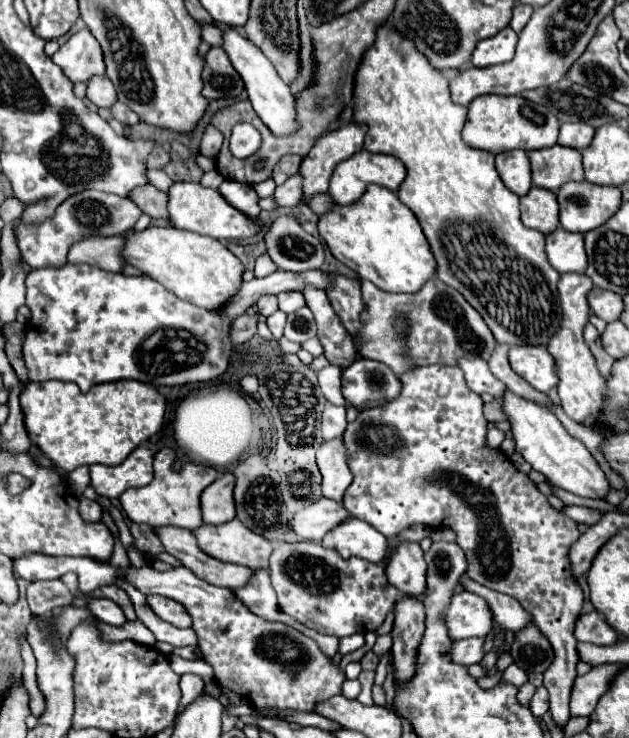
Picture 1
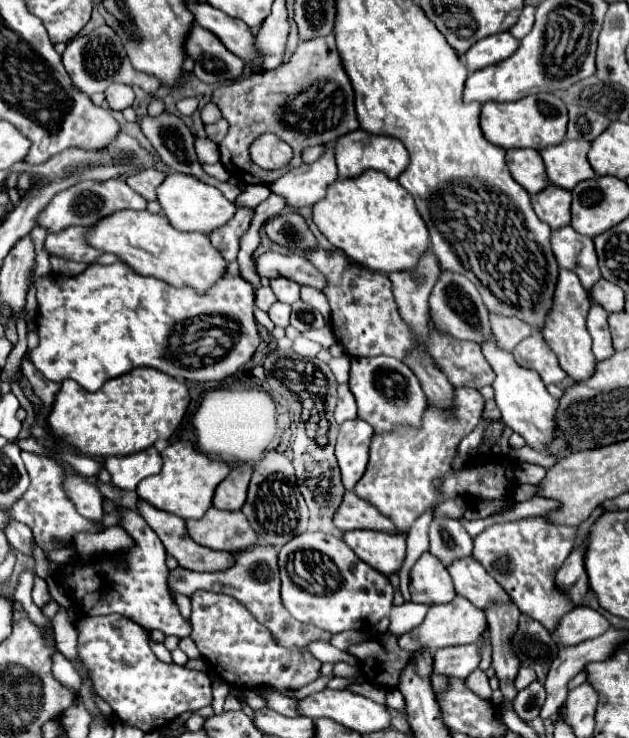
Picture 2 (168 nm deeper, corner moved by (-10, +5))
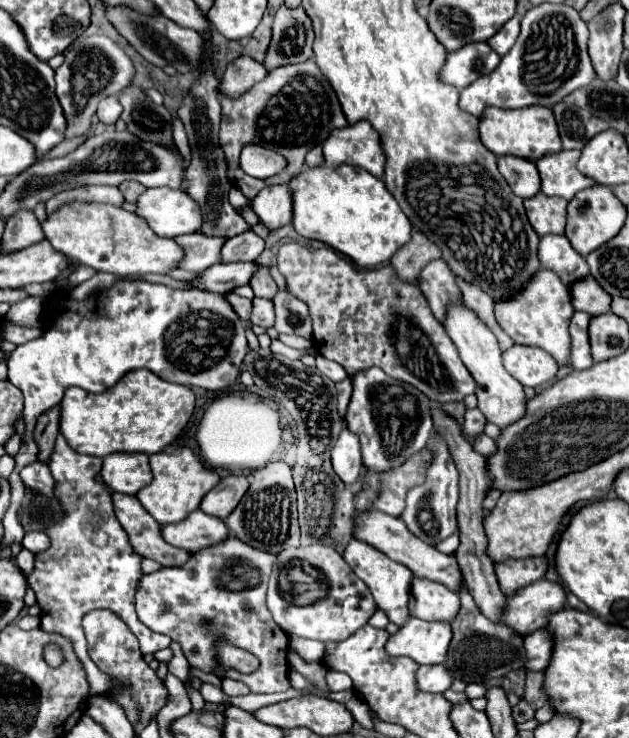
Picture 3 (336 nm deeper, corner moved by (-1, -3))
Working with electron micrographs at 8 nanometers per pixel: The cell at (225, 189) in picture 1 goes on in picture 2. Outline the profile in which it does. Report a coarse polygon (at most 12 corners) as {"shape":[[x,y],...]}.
{"shape":[[237,209],[227,225],[209,233],[227,261],[237,259],[239,237],[253,209]]}

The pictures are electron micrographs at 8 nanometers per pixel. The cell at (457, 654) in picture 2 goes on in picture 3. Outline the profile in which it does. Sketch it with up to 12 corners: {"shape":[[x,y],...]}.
{"shape":[[444,665],[418,669],[416,685],[424,693],[444,693],[452,675]]}

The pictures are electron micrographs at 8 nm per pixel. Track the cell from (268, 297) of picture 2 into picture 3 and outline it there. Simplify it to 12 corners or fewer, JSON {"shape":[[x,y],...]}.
{"shape":[[228,293],[226,299],[242,321],[250,319],[252,301]]}

